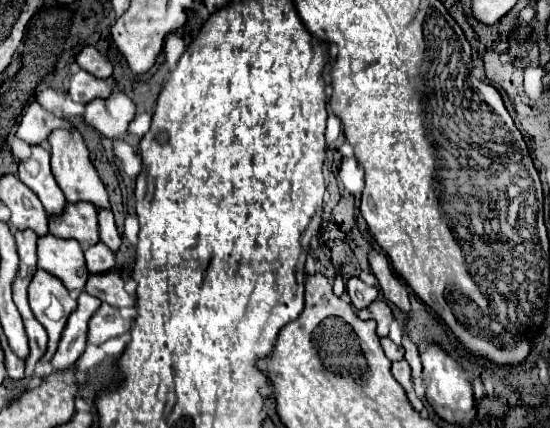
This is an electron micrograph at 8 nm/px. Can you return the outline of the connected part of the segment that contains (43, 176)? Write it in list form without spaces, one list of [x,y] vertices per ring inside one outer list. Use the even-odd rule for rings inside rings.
[[[34,145],[32,155],[26,161],[20,161],[18,177],[38,195],[46,213],[60,213],[64,209],[66,199],[50,169],[50,151],[44,145]]]

